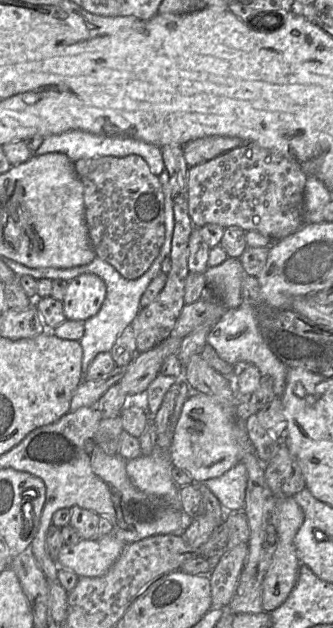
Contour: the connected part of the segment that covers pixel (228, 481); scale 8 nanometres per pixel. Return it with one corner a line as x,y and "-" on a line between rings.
243,463
234,465
222,476
209,479
204,484
217,497
225,511
243,511
247,487
247,470

